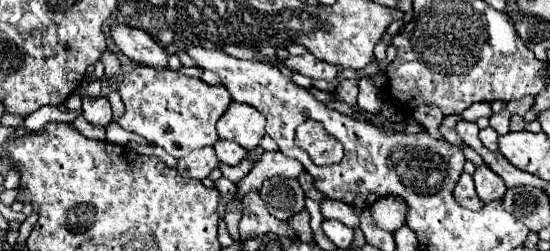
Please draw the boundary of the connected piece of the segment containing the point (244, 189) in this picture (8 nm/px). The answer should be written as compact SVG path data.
M280 151L276 153L264 153L262 159L256 163L256 167L238 183L238 195L246 195L252 189L258 189L262 181L268 177L298 177L302 173L302 165L296 159L284 157Z

